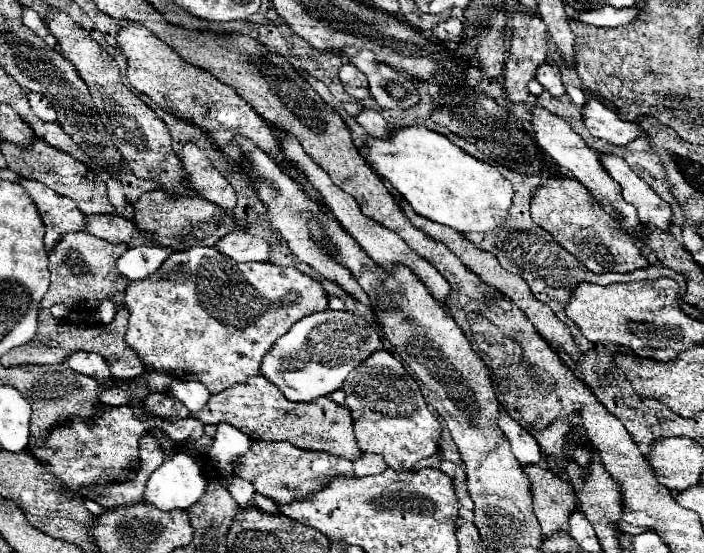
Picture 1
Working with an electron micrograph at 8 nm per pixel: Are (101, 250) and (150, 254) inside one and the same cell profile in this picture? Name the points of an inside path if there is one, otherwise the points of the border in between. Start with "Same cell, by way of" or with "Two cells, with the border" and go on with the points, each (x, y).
Two cells, with the border (127, 285), (125, 280), (116, 272), (116, 264), (118, 258), (121, 257), (121, 255), (128, 248)

